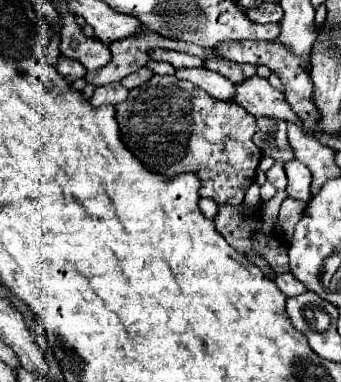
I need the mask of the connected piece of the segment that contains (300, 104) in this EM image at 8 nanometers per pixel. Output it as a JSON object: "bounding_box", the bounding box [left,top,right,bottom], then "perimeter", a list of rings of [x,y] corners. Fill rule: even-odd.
{"bounding_box":[218,40,318,134],"perimeter":[[[274,40],[274,42],[226,42],[226,44],[220,44],[218,50],[226,60],[240,62],[240,64],[244,62],[244,64],[254,64],[254,66],[268,66],[274,74],[278,74],[284,88],[286,88],[288,104],[302,118],[304,130],[308,134],[312,134],[314,124],[318,124],[318,110],[312,104],[312,82],[310,82],[310,68],[308,66],[304,70],[304,66],[298,62],[298,58],[292,52],[288,52],[278,40]]]}

